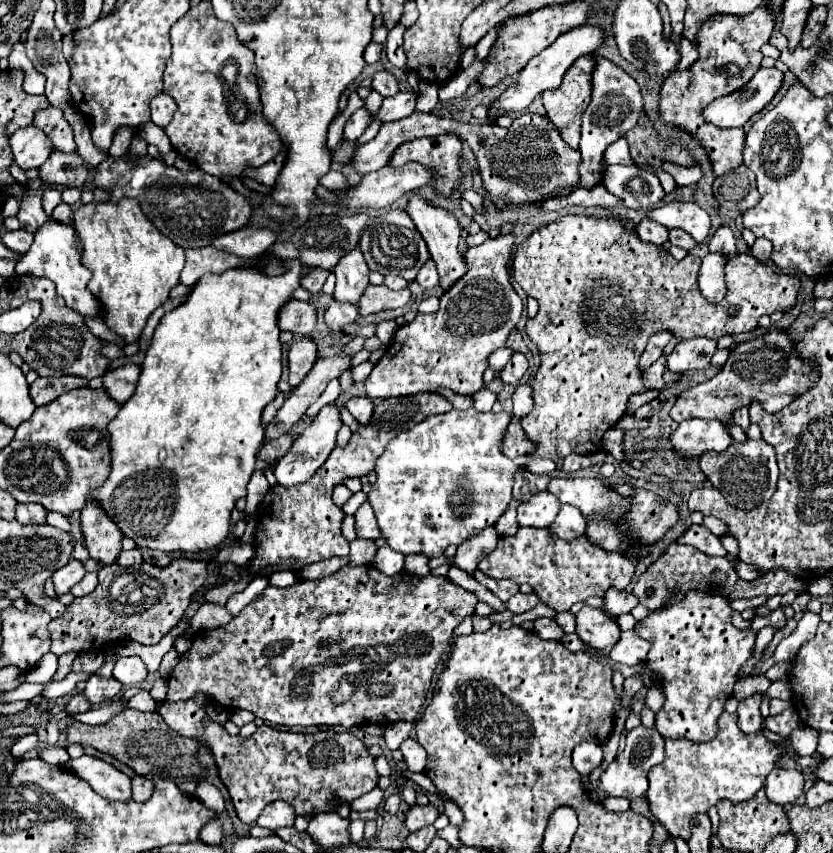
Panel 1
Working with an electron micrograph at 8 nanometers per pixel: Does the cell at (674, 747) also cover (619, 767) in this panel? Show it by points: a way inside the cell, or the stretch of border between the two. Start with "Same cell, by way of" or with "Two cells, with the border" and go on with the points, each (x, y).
Two cells, with the border (645, 796), (649, 786), (648, 772), (651, 771), (653, 767), (656, 767), (658, 764), (661, 764), (664, 761), (665, 739)

